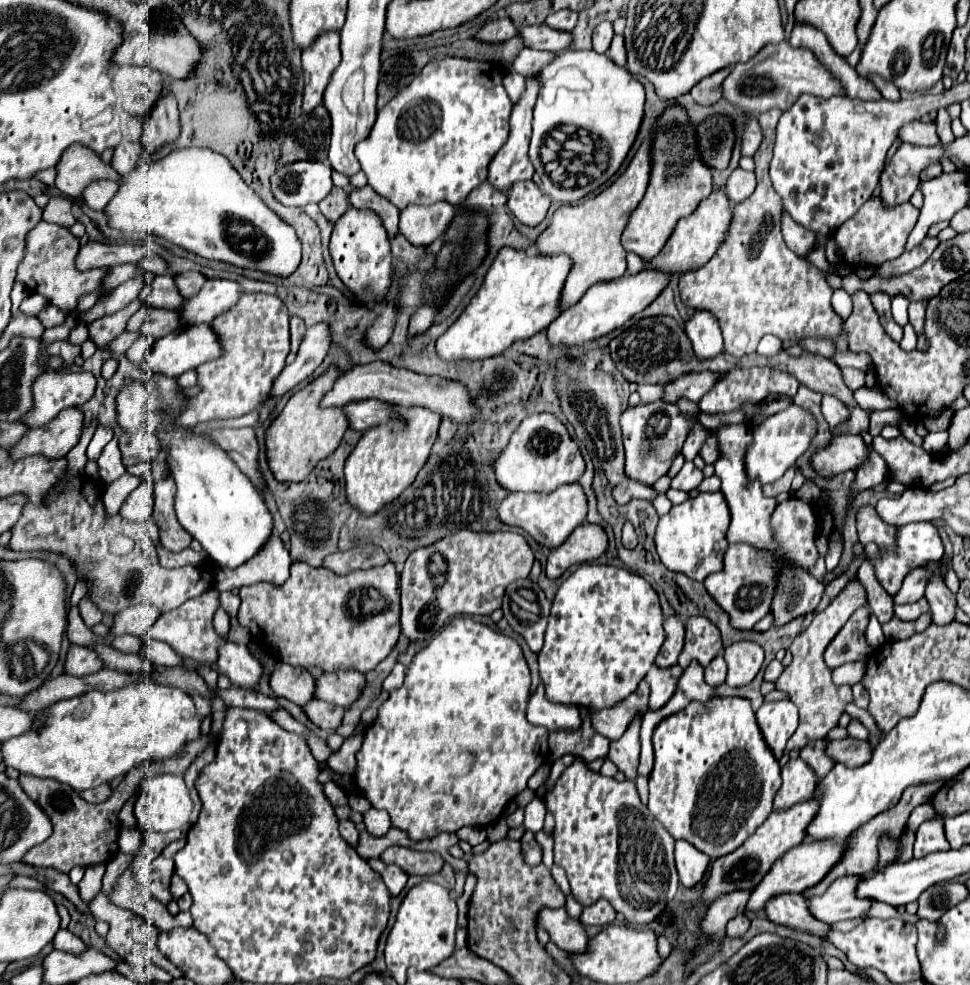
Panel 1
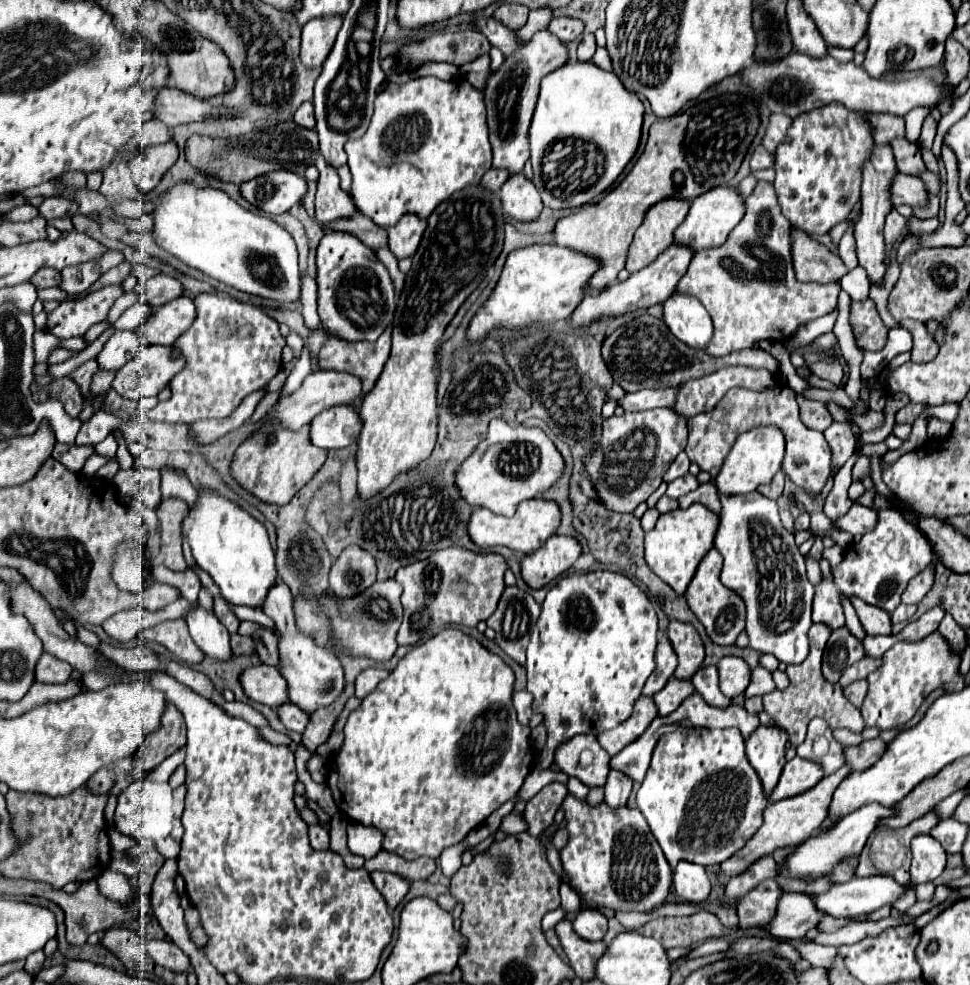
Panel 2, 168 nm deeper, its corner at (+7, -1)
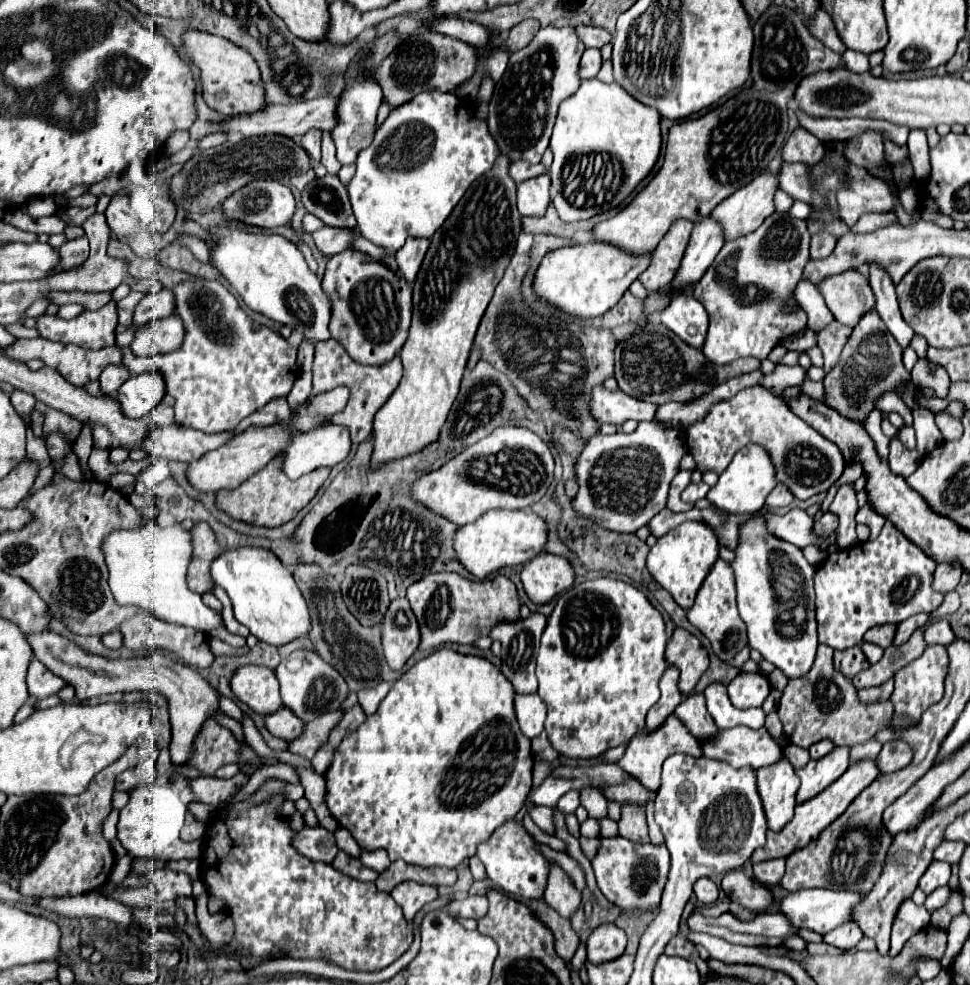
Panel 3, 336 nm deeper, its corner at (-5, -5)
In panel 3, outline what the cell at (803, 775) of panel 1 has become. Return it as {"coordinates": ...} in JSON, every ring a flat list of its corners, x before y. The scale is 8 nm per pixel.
{"coordinates":[[837,747,823,759,809,761,805,767,797,769,797,775,801,779,797,803,813,799,819,791,827,789,833,781,837,781,849,767,849,751,849,747]]}

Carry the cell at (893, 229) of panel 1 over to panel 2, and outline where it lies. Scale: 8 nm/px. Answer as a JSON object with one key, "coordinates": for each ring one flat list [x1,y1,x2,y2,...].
{"coordinates":[[895,209,887,215,887,223,885,223,885,265,889,267,891,263,891,251,893,251,893,243,903,235,903,229,907,225,907,219,903,215,899,215]]}

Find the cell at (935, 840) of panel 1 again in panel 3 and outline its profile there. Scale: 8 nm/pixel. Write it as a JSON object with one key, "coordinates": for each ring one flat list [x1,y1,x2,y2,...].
{"coordinates":[[933,861,929,865,929,869,923,873,921,881,919,881,919,889,929,895,933,893,937,887,943,887,947,885,949,881,949,875,951,875,951,865,947,865,945,861]]}

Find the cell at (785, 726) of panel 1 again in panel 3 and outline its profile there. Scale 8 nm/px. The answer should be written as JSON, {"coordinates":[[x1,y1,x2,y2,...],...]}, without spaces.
{"coordinates":[[787,759,763,767,757,771,759,797,771,831,781,831,791,821,795,809,795,795,799,789,799,777]]}

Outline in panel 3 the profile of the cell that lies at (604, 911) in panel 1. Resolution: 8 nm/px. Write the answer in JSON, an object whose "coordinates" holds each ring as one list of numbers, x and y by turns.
{"coordinates":[[601,925,587,939,587,961,593,965,603,965,621,957,627,945,627,935,617,925]]}

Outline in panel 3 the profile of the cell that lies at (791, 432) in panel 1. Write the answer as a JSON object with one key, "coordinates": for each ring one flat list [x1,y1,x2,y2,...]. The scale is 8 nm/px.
{"coordinates":[[747,445,733,457,729,467,719,475,717,485,711,487,711,491,707,493,707,501,713,507,727,513,755,513,765,505,765,499,775,485,775,469,767,451,761,445]]}

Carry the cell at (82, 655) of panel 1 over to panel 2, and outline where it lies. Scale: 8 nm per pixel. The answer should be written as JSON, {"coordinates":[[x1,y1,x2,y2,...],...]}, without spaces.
{"coordinates":[[43,653,37,669,35,669,35,681,43,683,65,683,71,679,71,665,65,661,59,661,57,657,51,657,49,653]]}

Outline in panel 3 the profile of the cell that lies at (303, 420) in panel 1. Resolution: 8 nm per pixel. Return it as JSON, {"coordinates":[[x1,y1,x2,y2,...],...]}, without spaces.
{"coordinates":[[279,457,273,459,271,463,267,463,261,471,257,471,255,475,251,475,247,481,243,481,235,491,219,491,215,495,215,505,217,509,221,509,223,513,227,513,229,517,243,521,247,525,255,525,255,527,279,527,287,521,291,521,319,491,319,487,325,483,325,479,329,477,327,467,321,467,317,471,313,471,311,475,303,475,297,481,291,481,285,477,285,473,279,467]]}

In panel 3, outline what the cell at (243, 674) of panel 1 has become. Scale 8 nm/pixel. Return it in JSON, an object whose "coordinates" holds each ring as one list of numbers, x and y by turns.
{"coordinates":[[151,519,145,521,139,529,111,531,109,537,103,541,103,555,109,569,109,589,119,605,135,605,161,621,193,627,203,633,209,633,211,629,223,623,221,615,209,609,197,593,187,589,187,565,191,563,191,533,183,529,179,523,161,527,157,521]]}

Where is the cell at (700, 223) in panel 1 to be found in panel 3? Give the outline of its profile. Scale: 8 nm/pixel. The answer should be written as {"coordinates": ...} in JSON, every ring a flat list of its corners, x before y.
{"coordinates":[[763,173,719,203,711,217,721,223,727,241,755,231,773,211,773,195,779,189,777,173]]}

